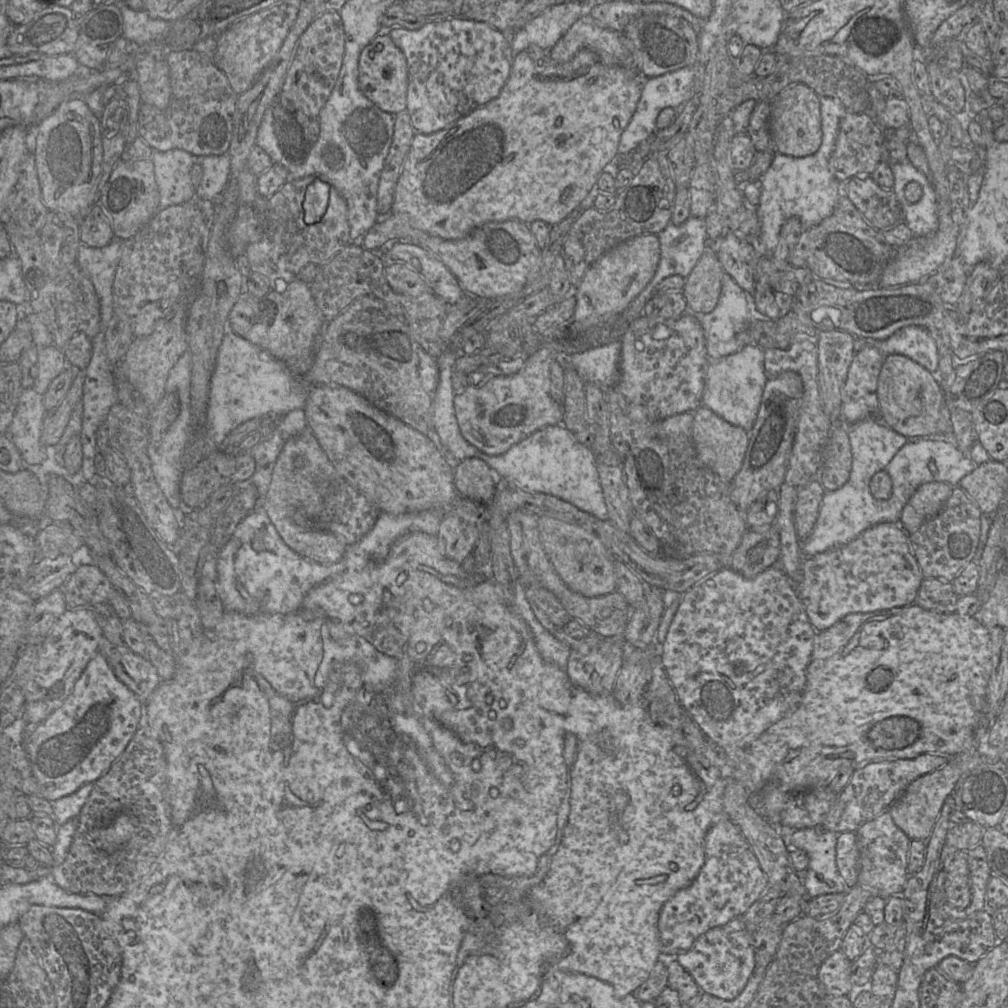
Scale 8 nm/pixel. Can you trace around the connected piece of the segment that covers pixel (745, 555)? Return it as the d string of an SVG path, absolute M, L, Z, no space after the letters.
M775 525L747 528L733 552L730 568L747 579L779 564L780 536Z

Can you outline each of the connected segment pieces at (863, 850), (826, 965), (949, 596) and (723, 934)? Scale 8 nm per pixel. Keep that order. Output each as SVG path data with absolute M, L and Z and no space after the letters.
M889 810L863 823L857 830L860 851L858 884L885 899L901 895L908 878L907 863L910 838L895 824Z
M839 949L831 953L821 964L818 979L825 989L836 996L853 996L856 989L850 980L851 964Z
M923 578L915 603L922 608L939 613L956 612L958 595L952 582L934 578Z
M735 917L727 924L711 928L700 935L689 950L678 954L675 958L681 966L691 974L701 992L724 1000L732 1000L742 992L755 970L753 933L747 930L742 917Z

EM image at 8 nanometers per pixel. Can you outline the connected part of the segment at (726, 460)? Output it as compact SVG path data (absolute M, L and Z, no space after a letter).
M700 406L693 413L692 442L698 459L722 481L731 483L742 466L748 447L749 432L728 423L705 406Z

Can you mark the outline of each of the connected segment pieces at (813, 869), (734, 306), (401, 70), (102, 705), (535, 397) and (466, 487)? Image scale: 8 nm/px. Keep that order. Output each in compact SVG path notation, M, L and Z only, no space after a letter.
M809 827L788 831L788 844L805 851L809 864L800 877L809 898L829 893L846 893L849 889L839 874L836 864L838 834L821 827Z
M724 272L722 289L716 307L708 314L694 313L702 326L706 340L706 352L710 360L722 359L750 344L749 322L755 312L752 296L748 296L733 278Z
M387 34L377 35L361 52L358 83L364 96L380 110L393 116L407 110L408 68L403 51Z
M97 651L61 706L26 733L24 749L33 775L40 785L40 796L50 802L55 801L74 793L84 784L98 780L123 753L138 727L143 724L144 707L136 695L115 676L101 652Z
M542 346L525 359L520 371L510 376L494 377L482 387L468 385L462 393L456 393L453 398L455 417L463 438L479 451L487 455L501 455L513 445L525 439L535 431L552 425L562 425L562 405L550 395L551 381L549 377L552 362L558 361L563 369L567 365L567 357L551 346Z
M466 458L454 469L454 484L460 496L487 504L495 493L496 475L481 459Z

